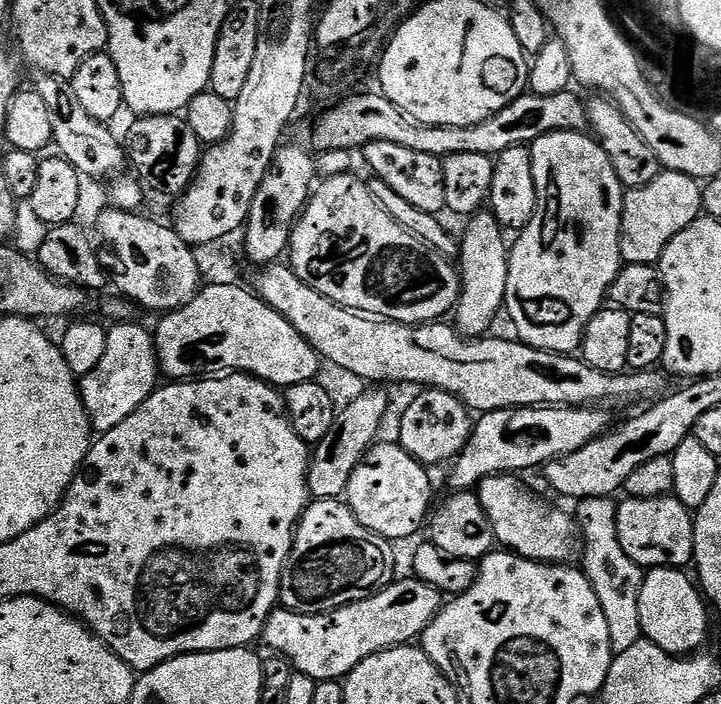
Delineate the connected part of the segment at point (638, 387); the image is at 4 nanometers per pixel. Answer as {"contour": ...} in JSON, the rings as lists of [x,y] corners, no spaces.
{"contour":[[[277,262],[274,264],[265,264],[257,272],[260,273],[257,274],[256,285],[254,285],[256,295],[259,296],[265,304],[269,304],[273,312],[282,314],[282,318],[286,318],[286,322],[290,322],[290,326],[294,326],[294,330],[298,330],[298,334],[302,334],[302,338],[306,338],[306,342],[310,342],[312,351],[316,352],[321,358],[327,361],[327,363],[329,360],[330,363],[337,364],[342,371],[349,372],[350,375],[357,376],[360,380],[373,380],[373,382],[376,383],[373,385],[376,386],[388,386],[384,384],[424,384],[420,386],[423,386],[425,389],[439,388],[441,392],[449,392],[450,395],[459,398],[469,410],[476,414],[493,412],[494,410],[502,410],[503,408],[530,408],[533,406],[600,406],[605,403],[603,400],[644,400],[643,402],[652,402],[657,398],[663,397],[666,392],[666,387],[664,388],[666,376],[665,373],[660,370],[649,370],[646,372],[632,370],[627,374],[599,372],[598,370],[591,368],[589,364],[585,364],[583,359],[577,358],[575,355],[538,350],[537,348],[531,348],[526,343],[517,342],[515,339],[512,339],[512,341],[488,340],[492,338],[465,338],[448,322],[399,324],[393,320],[369,318],[367,315],[354,312],[350,308],[344,308],[341,304],[335,304],[330,298],[318,294],[318,290],[314,290],[314,286],[306,286],[306,282],[302,282],[302,278],[298,278],[296,273],[293,272],[291,263]]]}

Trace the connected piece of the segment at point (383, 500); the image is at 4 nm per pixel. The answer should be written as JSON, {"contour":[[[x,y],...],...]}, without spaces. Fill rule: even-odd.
{"contour":[[[377,442],[350,476],[346,503],[366,530],[393,542],[408,540],[423,524],[425,527],[433,507],[432,480],[428,472],[429,469],[398,442]]]}

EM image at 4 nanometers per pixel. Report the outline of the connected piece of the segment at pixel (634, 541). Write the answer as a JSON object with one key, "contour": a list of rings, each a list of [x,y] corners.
{"contour":[[[669,494],[658,498],[642,498],[641,500],[624,498],[624,501],[619,501],[618,509],[616,521],[618,522],[618,538],[622,542],[622,550],[626,550],[626,554],[630,554],[630,558],[639,568],[645,570],[679,568],[684,570],[693,563],[694,516],[689,508],[682,506],[682,502],[677,500],[675,495]]]}

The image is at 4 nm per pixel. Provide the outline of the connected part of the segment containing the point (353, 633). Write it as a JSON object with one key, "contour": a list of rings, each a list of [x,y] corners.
{"contour":[[[397,578],[389,588],[383,588],[365,600],[347,604],[333,612],[296,612],[292,608],[277,606],[270,614],[264,627],[262,644],[273,648],[277,657],[283,658],[292,665],[293,669],[317,682],[322,680],[340,680],[347,677],[366,658],[376,652],[385,652],[387,648],[398,648],[411,645],[419,641],[430,622],[440,613],[442,607],[442,593],[440,589],[430,586],[425,580]]]}

